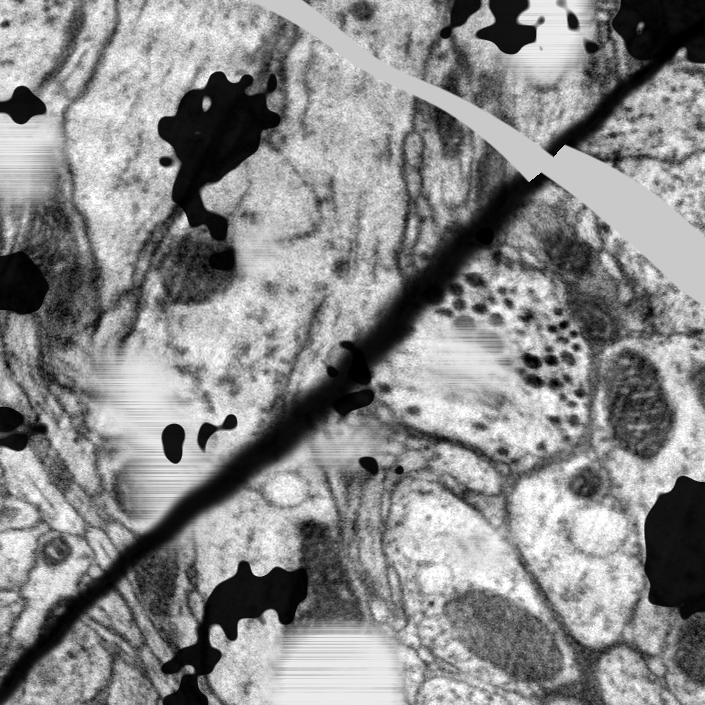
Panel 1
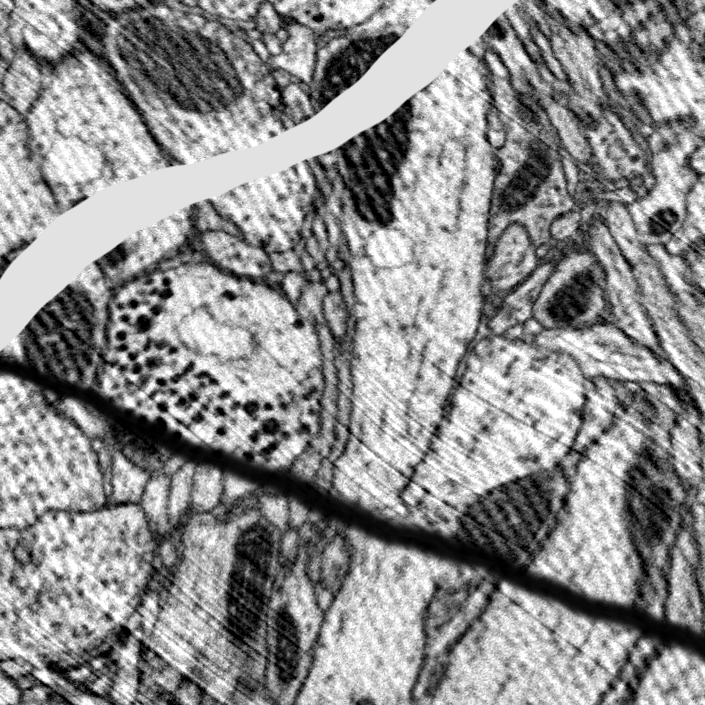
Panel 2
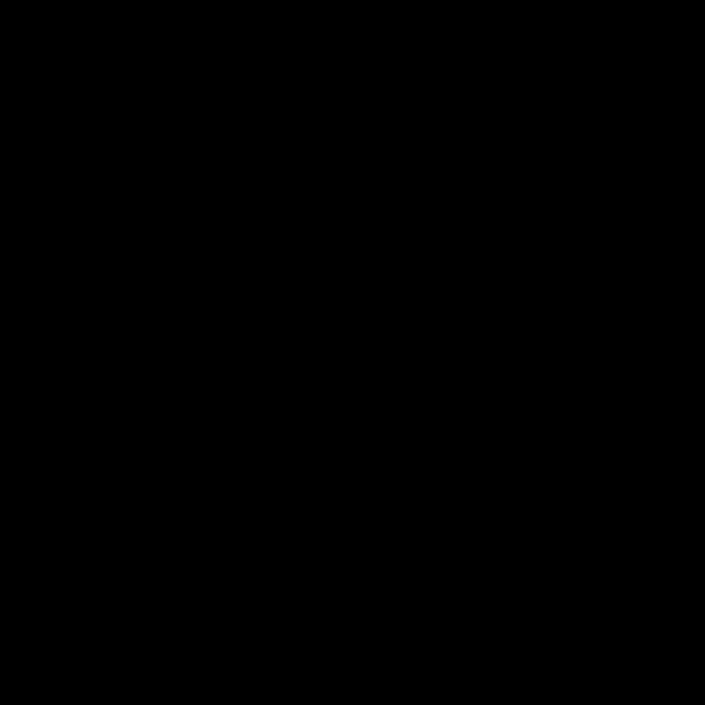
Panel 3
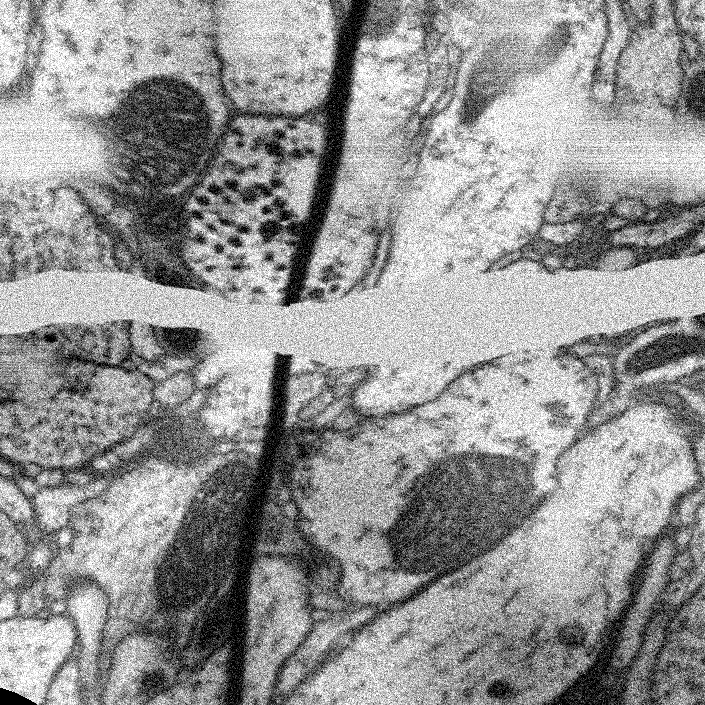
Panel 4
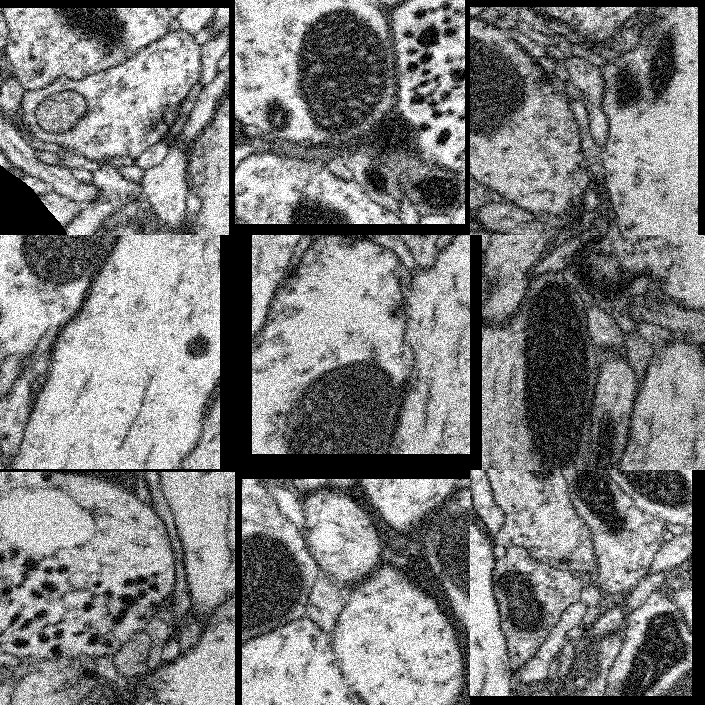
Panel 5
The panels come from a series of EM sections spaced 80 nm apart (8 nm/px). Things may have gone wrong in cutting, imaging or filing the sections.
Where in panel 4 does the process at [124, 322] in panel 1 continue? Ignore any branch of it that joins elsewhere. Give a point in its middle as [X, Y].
[694, 341]

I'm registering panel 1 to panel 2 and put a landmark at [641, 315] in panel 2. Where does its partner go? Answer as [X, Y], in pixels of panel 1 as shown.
[69, 453]

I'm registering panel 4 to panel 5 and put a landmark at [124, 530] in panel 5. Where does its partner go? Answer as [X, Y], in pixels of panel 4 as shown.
[344, 227]

